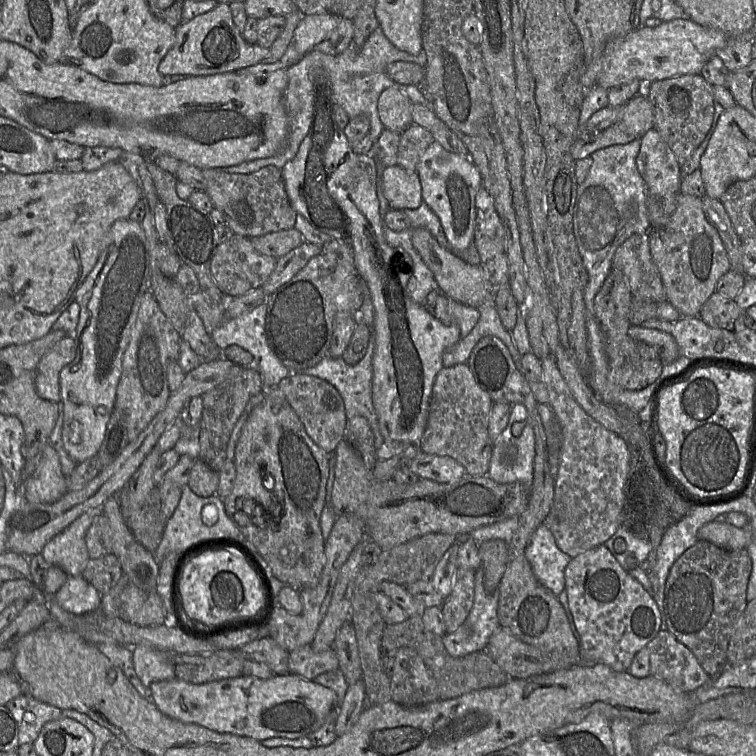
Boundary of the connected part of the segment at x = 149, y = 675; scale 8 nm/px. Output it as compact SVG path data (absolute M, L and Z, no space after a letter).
M136 645L132 647L132 652L135 672L144 686L149 687L156 681L175 679L173 653L149 645Z

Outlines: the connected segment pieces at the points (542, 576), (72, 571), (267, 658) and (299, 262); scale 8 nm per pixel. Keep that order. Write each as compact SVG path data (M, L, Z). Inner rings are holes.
M540 524L531 536L525 556L537 580L558 596L565 589L564 571L571 557L556 544L551 530Z
M102 507L88 510L49 540L40 553L46 562L61 567L68 576L82 576L90 559L85 535L94 517L100 514Z
M270 637L255 639L238 648L247 659L267 665L274 674L287 674L290 653Z
M304 241L287 254L277 258L275 269L261 286L269 296L291 280L308 261L323 252L322 246Z

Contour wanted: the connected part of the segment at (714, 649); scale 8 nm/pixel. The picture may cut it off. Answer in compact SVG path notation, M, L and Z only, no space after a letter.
M698 540L675 561L668 574L664 588L667 630L691 650L709 676L723 672L728 666L727 648L735 626L748 603L746 591L751 568L747 549L729 551L708 541Z

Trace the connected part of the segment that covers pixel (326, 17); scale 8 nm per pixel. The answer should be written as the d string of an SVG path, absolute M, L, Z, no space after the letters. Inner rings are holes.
M328 12L304 15L294 31L292 40L299 55L305 55L316 44L325 40L341 18Z

